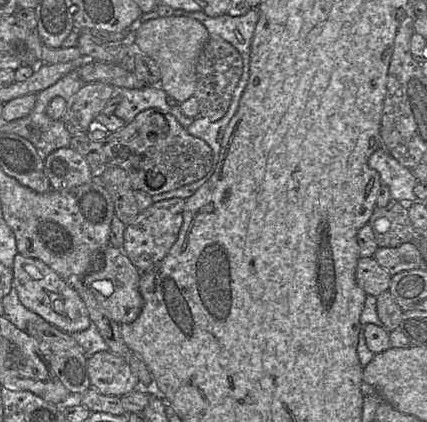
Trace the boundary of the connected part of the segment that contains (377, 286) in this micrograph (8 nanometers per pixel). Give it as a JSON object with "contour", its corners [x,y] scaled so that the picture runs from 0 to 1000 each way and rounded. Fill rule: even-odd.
{"contour":[[[876,609],[843,611],[834,637],[836,671],[859,699],[885,704],[913,682],[918,654]]]}

